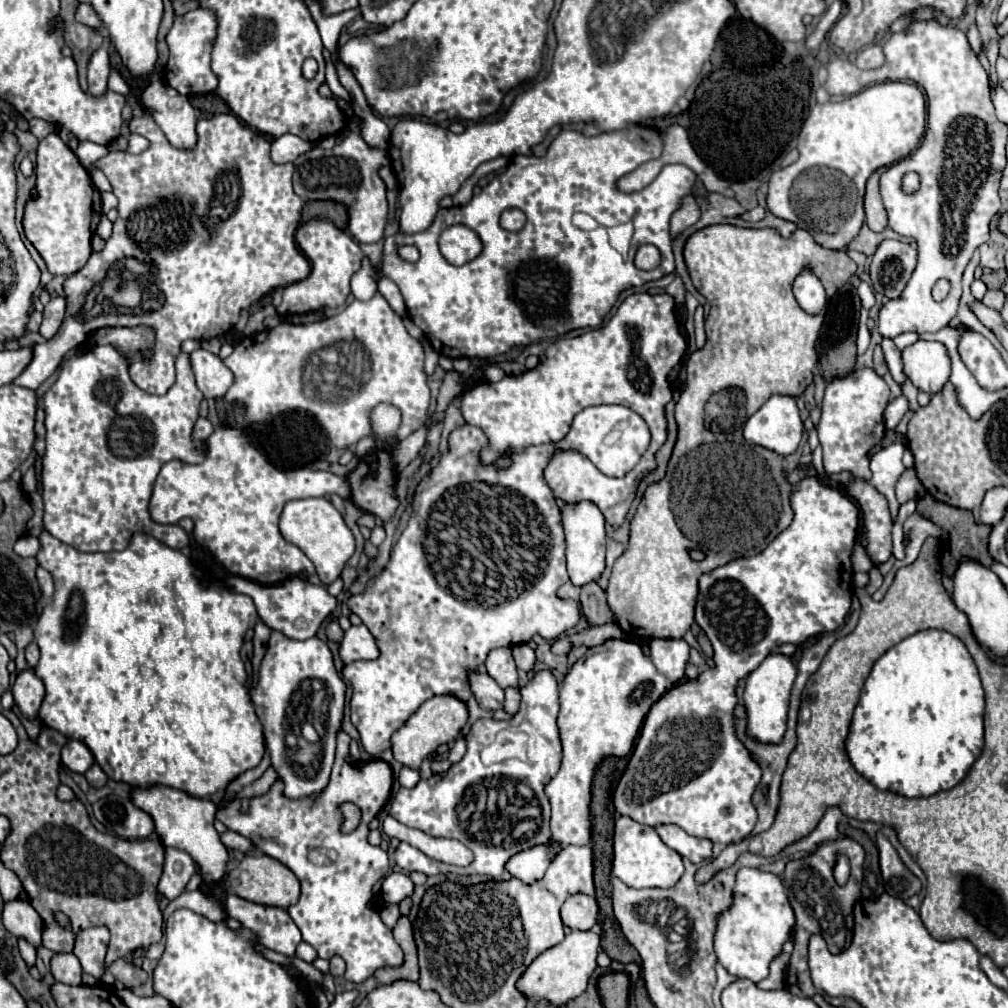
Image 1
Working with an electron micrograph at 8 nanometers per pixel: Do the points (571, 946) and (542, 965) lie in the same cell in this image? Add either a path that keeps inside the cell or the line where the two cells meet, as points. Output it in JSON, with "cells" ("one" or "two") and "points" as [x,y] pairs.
{"cells":"one","points":[[556,956]]}

